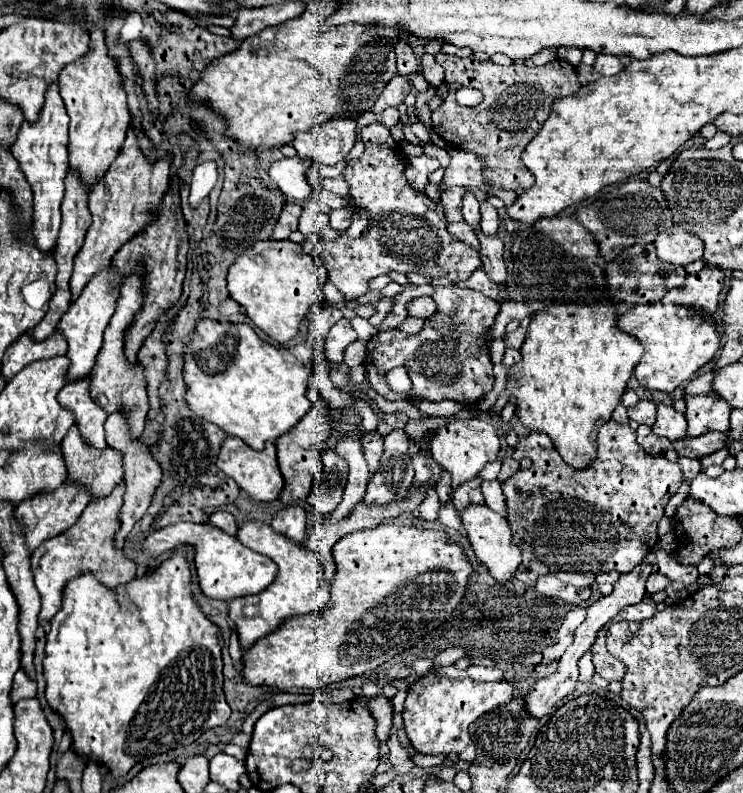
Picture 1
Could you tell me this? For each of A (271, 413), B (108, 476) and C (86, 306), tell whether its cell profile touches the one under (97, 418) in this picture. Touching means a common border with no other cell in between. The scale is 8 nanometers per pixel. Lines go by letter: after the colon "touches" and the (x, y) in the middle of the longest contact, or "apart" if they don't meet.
A: apart
B: touches (86, 439)
C: touches (78, 378)

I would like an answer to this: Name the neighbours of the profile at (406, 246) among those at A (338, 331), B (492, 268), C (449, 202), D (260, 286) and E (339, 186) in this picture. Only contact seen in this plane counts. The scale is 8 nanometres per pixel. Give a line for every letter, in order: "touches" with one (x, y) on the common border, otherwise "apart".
A: apart
B: touches (479, 259)
C: touches (443, 212)
D: touches (323, 263)
E: touches (346, 183)

